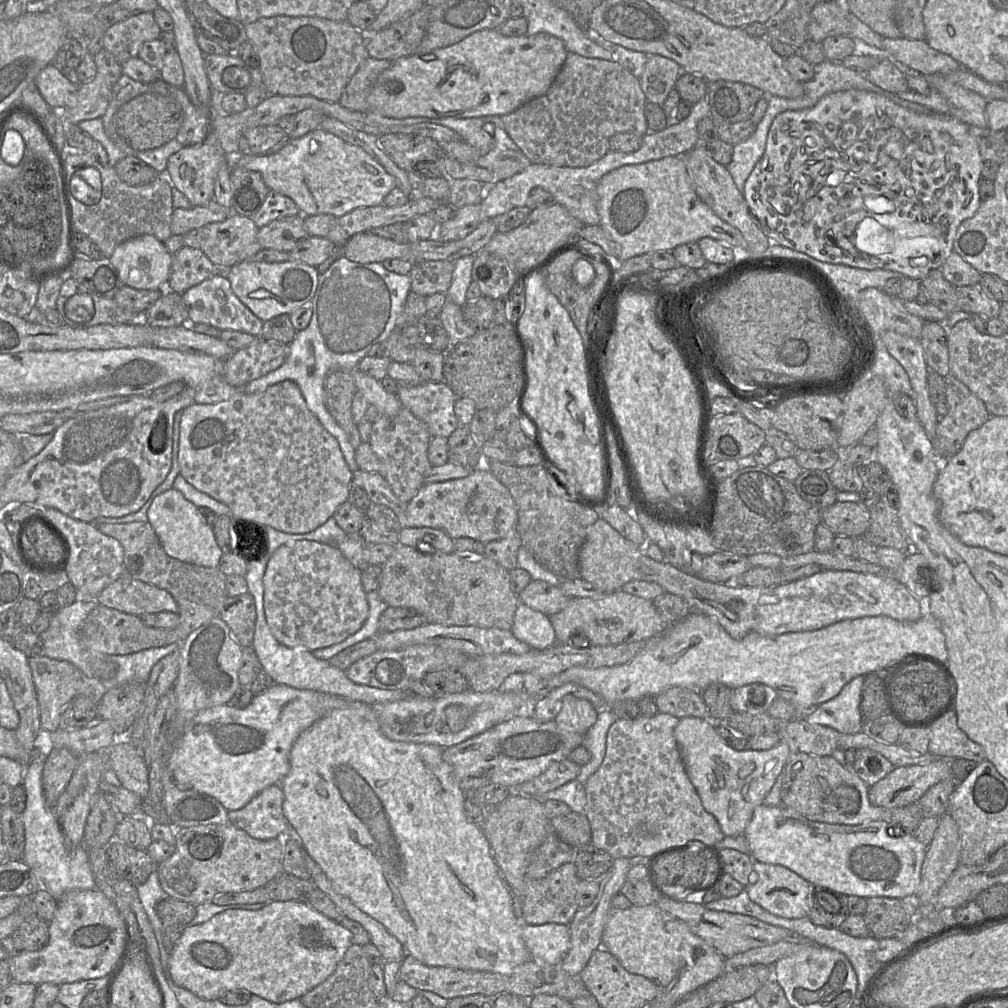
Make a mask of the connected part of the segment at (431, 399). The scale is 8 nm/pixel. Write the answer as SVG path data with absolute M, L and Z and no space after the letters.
M444 381L399 388L397 397L403 407L427 425L432 437L448 438L459 426L454 411L457 397Z

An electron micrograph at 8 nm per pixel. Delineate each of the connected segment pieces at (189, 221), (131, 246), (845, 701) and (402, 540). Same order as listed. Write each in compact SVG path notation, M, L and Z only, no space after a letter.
M212 200L204 206L192 206L188 209L173 209L171 232L172 235L184 235L192 229L201 228L209 223L227 219L233 212Z
M146 234L119 244L109 260L125 285L163 290L167 286L172 256L162 241Z
M864 676L853 678L837 696L819 705L806 720L845 734L863 731L865 721L860 711L863 683Z
M401 527L398 544L415 548L425 554L454 552L454 540L442 530L430 527Z

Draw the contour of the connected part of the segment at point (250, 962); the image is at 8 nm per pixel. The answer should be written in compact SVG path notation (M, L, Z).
M270 901L262 909L229 909L209 921L185 927L169 958L169 975L179 986L206 1000L219 1000L232 991L248 991L273 1003L300 999L324 982L336 969L352 944L352 935L340 923L313 909L308 903Z

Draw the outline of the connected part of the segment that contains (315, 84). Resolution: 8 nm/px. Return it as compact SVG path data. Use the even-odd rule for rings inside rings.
M275 16L244 27L259 58L263 86L271 95L312 96L338 103L351 77L369 57L363 34L347 20Z

